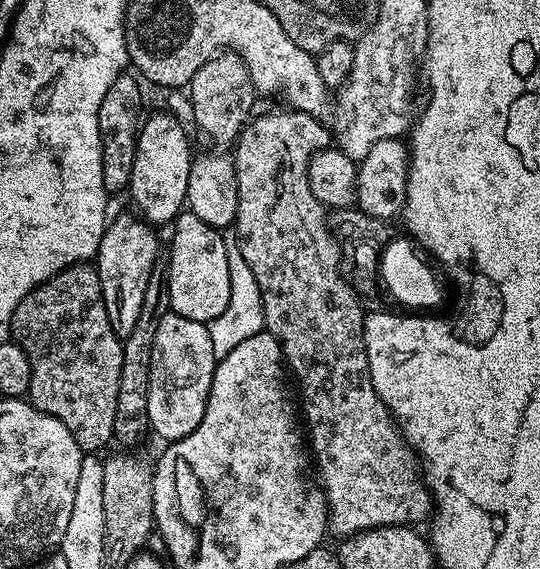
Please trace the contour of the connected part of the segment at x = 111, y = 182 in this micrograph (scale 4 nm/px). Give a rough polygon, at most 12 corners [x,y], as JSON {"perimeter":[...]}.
{"perimeter":[[121,73],[98,107],[102,183],[123,194],[134,171],[144,97]]}

